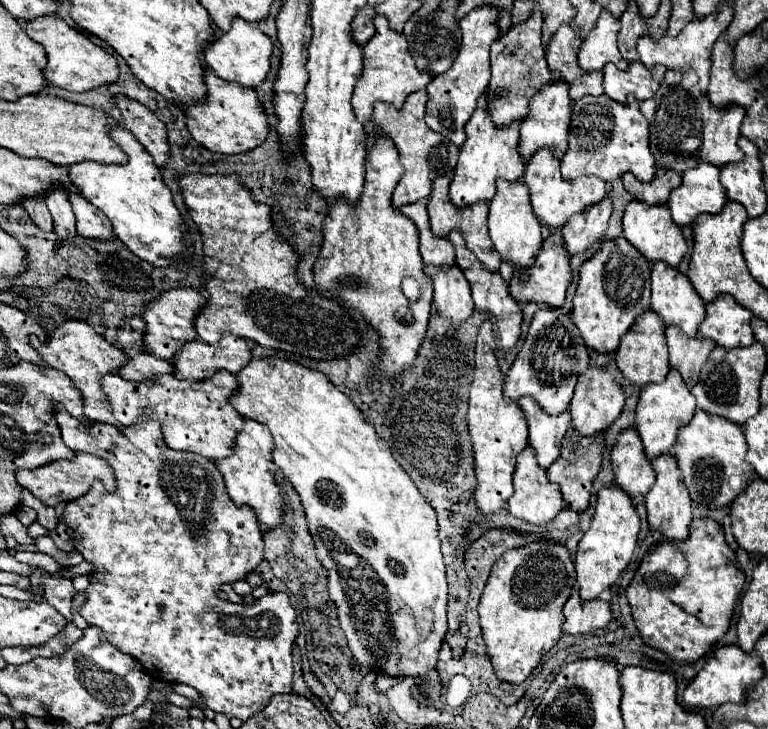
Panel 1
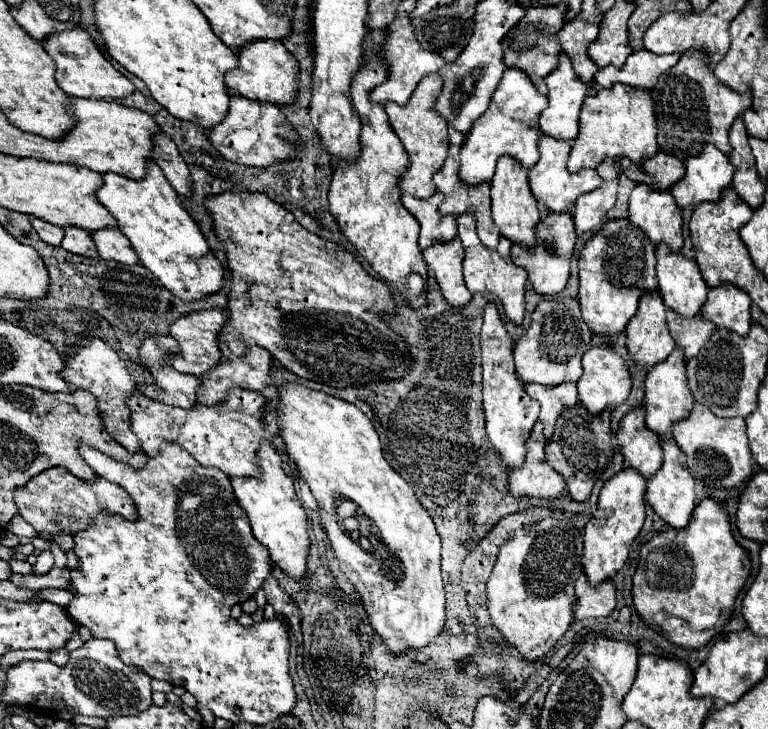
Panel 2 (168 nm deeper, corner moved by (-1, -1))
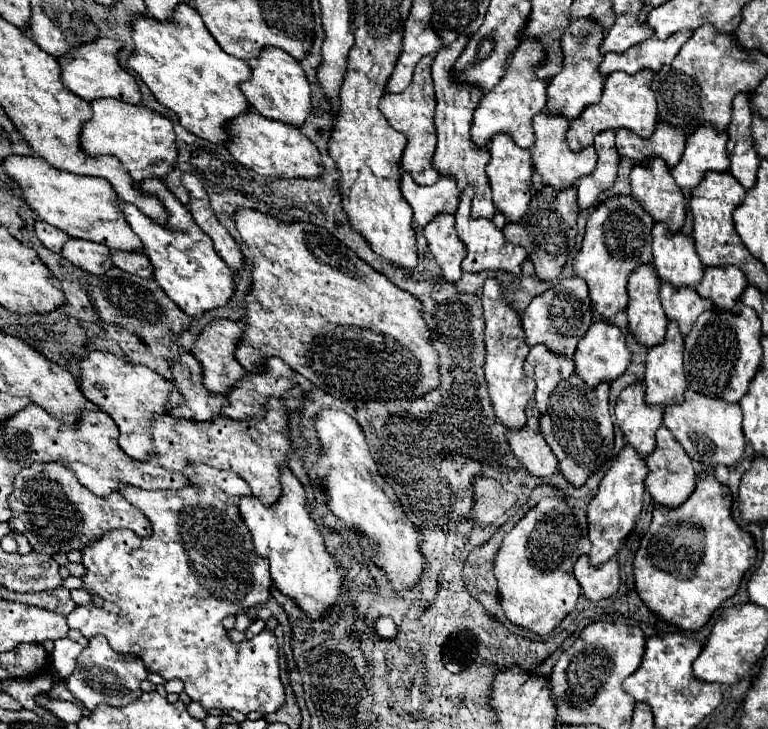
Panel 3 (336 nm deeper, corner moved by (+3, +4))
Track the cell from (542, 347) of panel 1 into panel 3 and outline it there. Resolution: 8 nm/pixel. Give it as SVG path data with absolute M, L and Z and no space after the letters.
M580 277L560 279L558 285L550 287L546 293L532 299L532 303L522 313L522 329L526 333L526 343L546 345L554 355L564 355L568 359L574 357L578 341L586 335L592 325L592 307L588 299L588 287Z

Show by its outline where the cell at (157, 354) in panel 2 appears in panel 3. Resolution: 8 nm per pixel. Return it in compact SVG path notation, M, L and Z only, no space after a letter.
M180 353L176 359L170 359L170 371L174 375L174 385L180 389L184 403L174 407L170 415L194 421L208 421L220 415L220 407L226 403L222 395L210 393L202 385L202 367L192 357L192 353Z

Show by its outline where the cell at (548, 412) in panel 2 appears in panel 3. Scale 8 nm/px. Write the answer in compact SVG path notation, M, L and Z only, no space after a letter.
M536 345L526 357L524 371L536 381L536 407L542 413L548 407L548 397L556 385L574 373L574 361L556 357L544 345Z

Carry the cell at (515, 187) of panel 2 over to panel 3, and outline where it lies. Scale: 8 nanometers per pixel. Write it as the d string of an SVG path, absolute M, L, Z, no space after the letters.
M496 135L490 145L490 163L486 167L494 207L510 221L522 221L528 205L532 201L532 157L530 151L520 149L508 135Z

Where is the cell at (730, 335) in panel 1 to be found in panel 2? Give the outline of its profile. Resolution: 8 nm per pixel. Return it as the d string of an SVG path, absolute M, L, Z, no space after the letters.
M720 284L716 288L710 288L708 300L704 302L700 314L706 320L712 320L716 326L734 330L738 334L748 334L752 326L750 306L752 300L744 290L732 284Z

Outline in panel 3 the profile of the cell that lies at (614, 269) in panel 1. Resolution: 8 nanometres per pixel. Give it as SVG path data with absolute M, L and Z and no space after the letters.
M632 197L606 199L588 217L586 235L580 253L574 259L574 273L588 283L590 301L604 319L626 309L626 285L632 269L652 261L652 225L654 219Z

